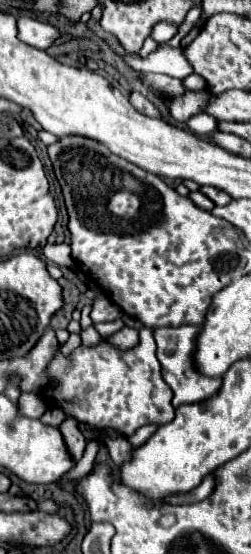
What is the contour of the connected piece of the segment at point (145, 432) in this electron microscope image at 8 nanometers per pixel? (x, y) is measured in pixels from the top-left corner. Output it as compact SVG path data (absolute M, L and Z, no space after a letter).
M156 424L145 425L138 429L137 432L133 434L133 436L130 436L129 441L131 442L131 444L133 444L133 446L139 447L143 445L154 434L158 427L159 426Z

